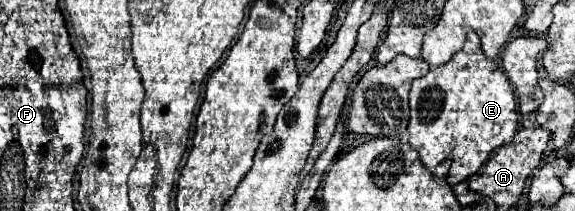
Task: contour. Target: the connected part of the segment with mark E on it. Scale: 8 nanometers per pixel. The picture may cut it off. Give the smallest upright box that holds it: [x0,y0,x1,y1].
[409,32,519,186]

